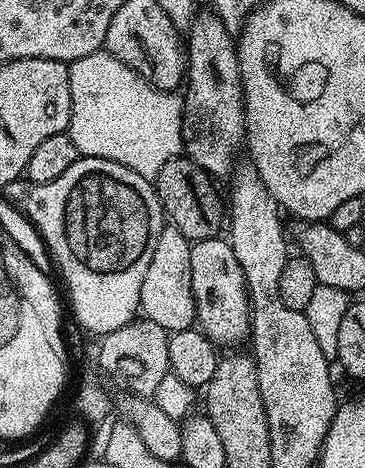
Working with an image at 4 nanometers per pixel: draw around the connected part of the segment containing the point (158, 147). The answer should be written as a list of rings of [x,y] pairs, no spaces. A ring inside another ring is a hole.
[[[107,51],[92,52],[69,64],[71,82],[71,118],[67,134],[75,142],[81,156],[107,158],[135,170],[143,178],[156,181],[159,170],[171,162],[171,158],[183,152],[183,110],[184,99],[176,91],[161,92],[151,86],[131,66],[119,62]]]

